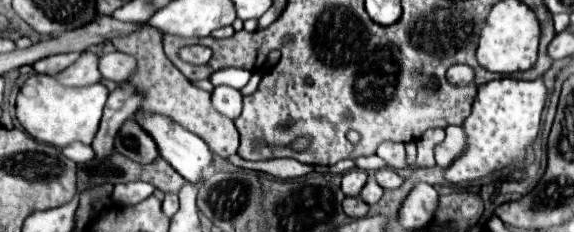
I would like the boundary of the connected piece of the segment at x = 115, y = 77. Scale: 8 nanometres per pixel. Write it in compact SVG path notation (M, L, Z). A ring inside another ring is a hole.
M108 52L108 54L100 56L100 66L98 68L100 68L102 78L120 84L120 82L130 78L130 74L134 72L136 64L134 64L134 58L128 56L128 54Z

